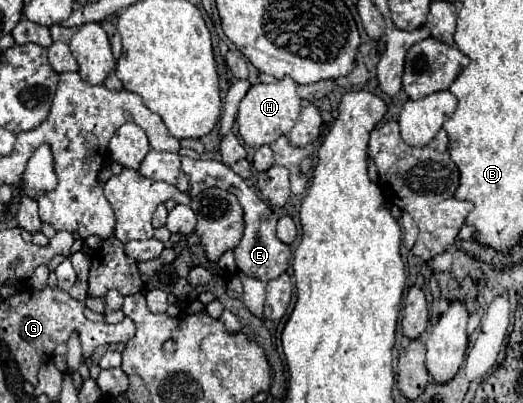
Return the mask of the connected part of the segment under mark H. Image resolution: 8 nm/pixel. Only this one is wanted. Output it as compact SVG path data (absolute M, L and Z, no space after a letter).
M283 78L275 84L253 84L251 90L245 94L245 98L239 104L239 116L237 116L237 132L245 140L245 144L253 148L261 148L265 144L271 144L281 134L287 134L301 112L301 98L295 92L297 84L291 78Z

